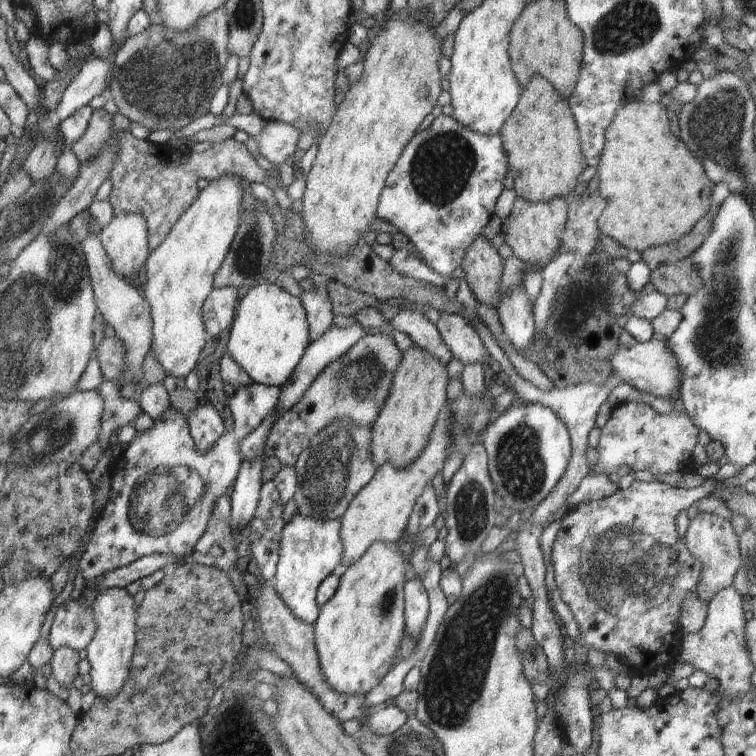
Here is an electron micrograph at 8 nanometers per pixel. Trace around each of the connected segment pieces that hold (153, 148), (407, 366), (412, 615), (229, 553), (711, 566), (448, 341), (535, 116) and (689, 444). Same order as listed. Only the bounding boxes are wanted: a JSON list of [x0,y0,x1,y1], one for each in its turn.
[[107,132,284,251],[371,345,449,468],[404,578,429,636],[194,495,238,573],[684,512,742,604],[435,313,492,365],[500,74,589,204],[589,396,698,476]]

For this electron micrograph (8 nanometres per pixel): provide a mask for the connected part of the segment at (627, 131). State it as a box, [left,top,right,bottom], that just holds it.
[597,98,715,252]

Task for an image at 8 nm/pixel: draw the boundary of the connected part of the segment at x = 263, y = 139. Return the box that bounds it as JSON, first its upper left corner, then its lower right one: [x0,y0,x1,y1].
[256,121,300,164]

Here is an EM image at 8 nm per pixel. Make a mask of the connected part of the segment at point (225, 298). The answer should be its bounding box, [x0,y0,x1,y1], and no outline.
[202,286,238,337]

